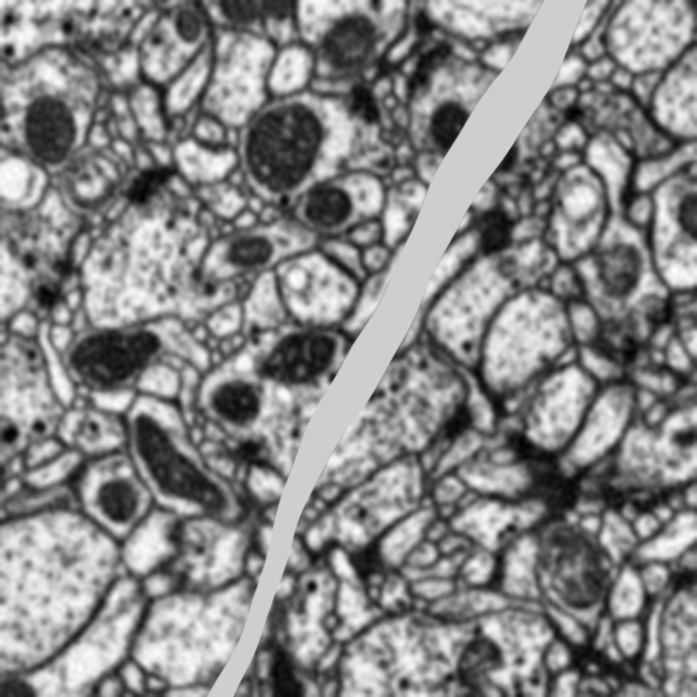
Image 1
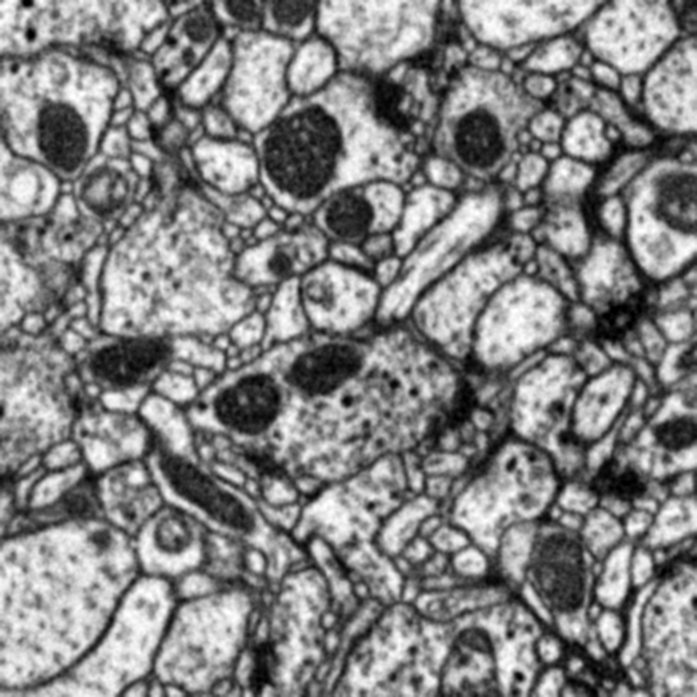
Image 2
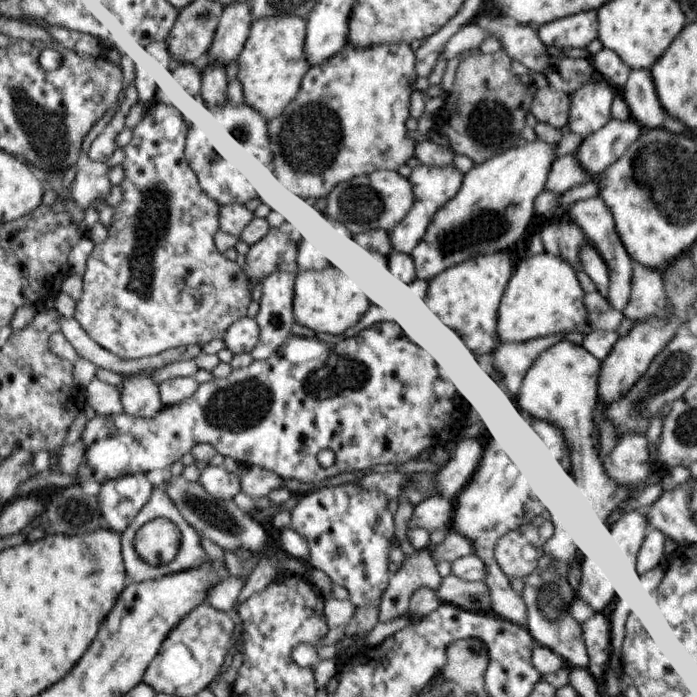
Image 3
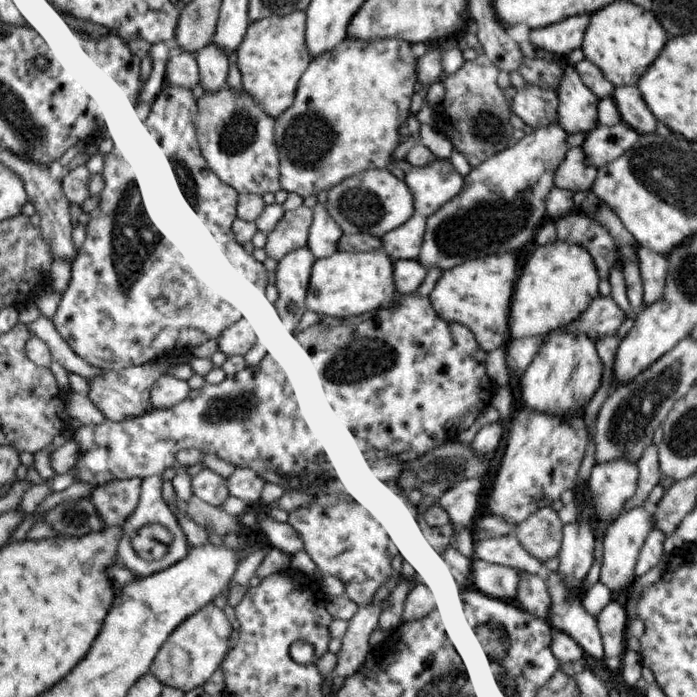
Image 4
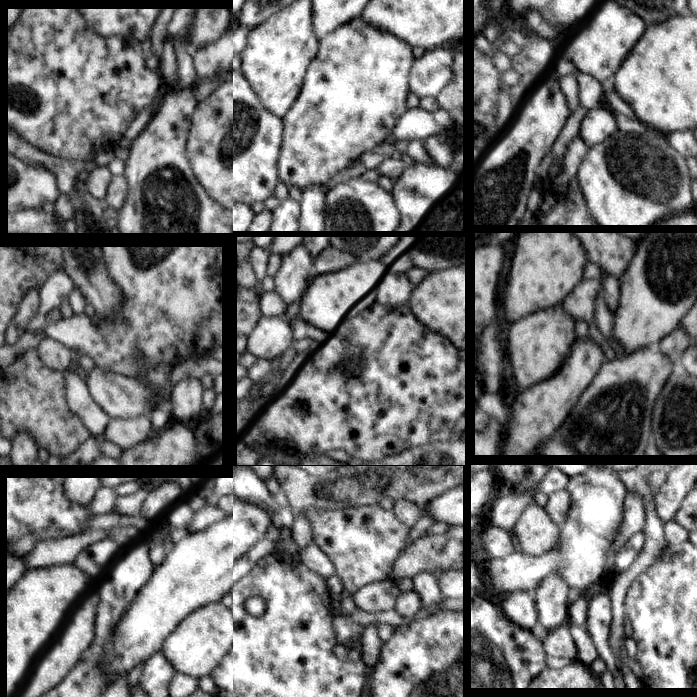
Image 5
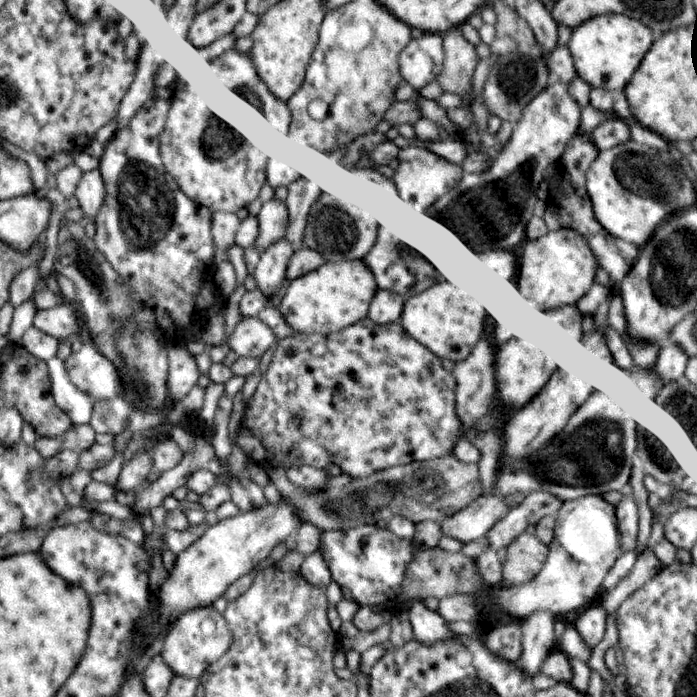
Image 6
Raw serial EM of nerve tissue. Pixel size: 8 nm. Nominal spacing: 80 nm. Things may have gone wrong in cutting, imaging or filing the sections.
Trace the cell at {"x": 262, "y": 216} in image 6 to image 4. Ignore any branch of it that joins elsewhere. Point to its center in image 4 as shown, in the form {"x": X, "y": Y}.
{"x": 294, "y": 232}

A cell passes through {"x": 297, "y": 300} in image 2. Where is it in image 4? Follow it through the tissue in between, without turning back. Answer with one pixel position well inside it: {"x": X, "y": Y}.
{"x": 293, "y": 274}

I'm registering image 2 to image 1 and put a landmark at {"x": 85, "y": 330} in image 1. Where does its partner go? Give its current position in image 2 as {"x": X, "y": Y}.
{"x": 99, "y": 337}

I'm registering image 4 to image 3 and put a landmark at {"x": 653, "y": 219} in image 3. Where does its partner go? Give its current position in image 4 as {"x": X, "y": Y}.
{"x": 667, "y": 211}

